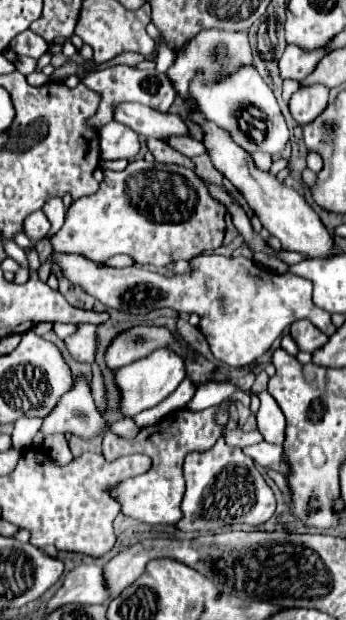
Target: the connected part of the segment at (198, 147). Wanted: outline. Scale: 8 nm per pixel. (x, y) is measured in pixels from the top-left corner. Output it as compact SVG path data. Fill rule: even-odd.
M169 136L169 140L163 140L167 142L171 148L175 148L177 152L193 158L193 156L201 156L201 154L207 154L203 142L197 142L197 140L191 140L189 136Z

